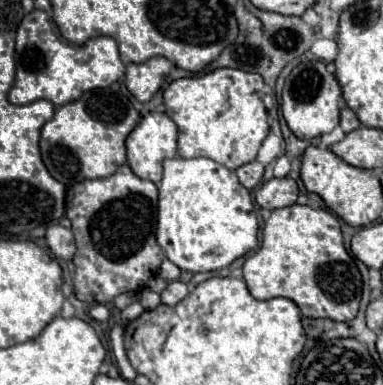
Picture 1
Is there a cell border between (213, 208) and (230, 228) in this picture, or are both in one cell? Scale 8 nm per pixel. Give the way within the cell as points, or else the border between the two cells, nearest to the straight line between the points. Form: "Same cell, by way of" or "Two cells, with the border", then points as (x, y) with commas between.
Same cell, by way of (230, 224)

